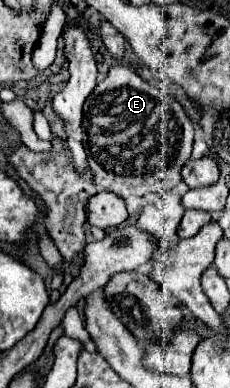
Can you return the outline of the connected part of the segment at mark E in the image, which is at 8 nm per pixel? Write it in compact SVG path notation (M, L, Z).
M117 64L109 70L107 78L95 86L83 106L83 146L93 170L93 180L99 190L109 190L127 196L145 196L149 192L165 192L181 182L181 168L191 158L193 122L187 118L183 106L167 92L153 88L131 66Z

